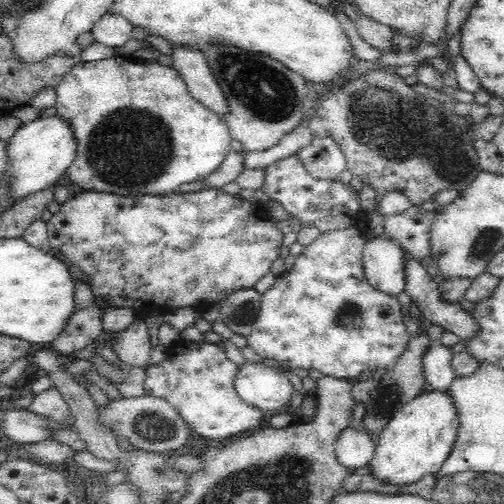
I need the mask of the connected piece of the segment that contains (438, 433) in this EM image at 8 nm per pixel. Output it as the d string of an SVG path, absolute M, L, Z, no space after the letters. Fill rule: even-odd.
M447 390L421 393L408 403L402 410L396 411L381 430L369 462L371 476L388 485L405 486L418 482L424 474L436 474L452 450L457 426L460 425Z

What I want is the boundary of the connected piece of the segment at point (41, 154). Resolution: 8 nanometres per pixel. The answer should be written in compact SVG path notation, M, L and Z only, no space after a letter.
M62 115L38 117L22 124L8 142L8 163L11 166L10 192L13 204L26 195L44 190L66 174L76 158L76 137L72 124Z

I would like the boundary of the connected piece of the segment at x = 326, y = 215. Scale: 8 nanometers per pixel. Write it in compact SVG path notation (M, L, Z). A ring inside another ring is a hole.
M297 155L280 159L266 167L266 178L261 190L270 200L276 200L289 212L290 218L298 218L304 223L316 223L320 233L346 227L368 224L367 217L362 214L358 202L358 193L349 185L339 180L318 180L312 178L303 169L303 164Z

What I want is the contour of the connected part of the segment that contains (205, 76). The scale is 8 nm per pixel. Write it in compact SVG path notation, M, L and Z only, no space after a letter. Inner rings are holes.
M185 46L171 47L171 67L185 81L187 91L192 98L225 120L228 115L228 103L223 90L209 69L205 54L200 49L185 48Z

